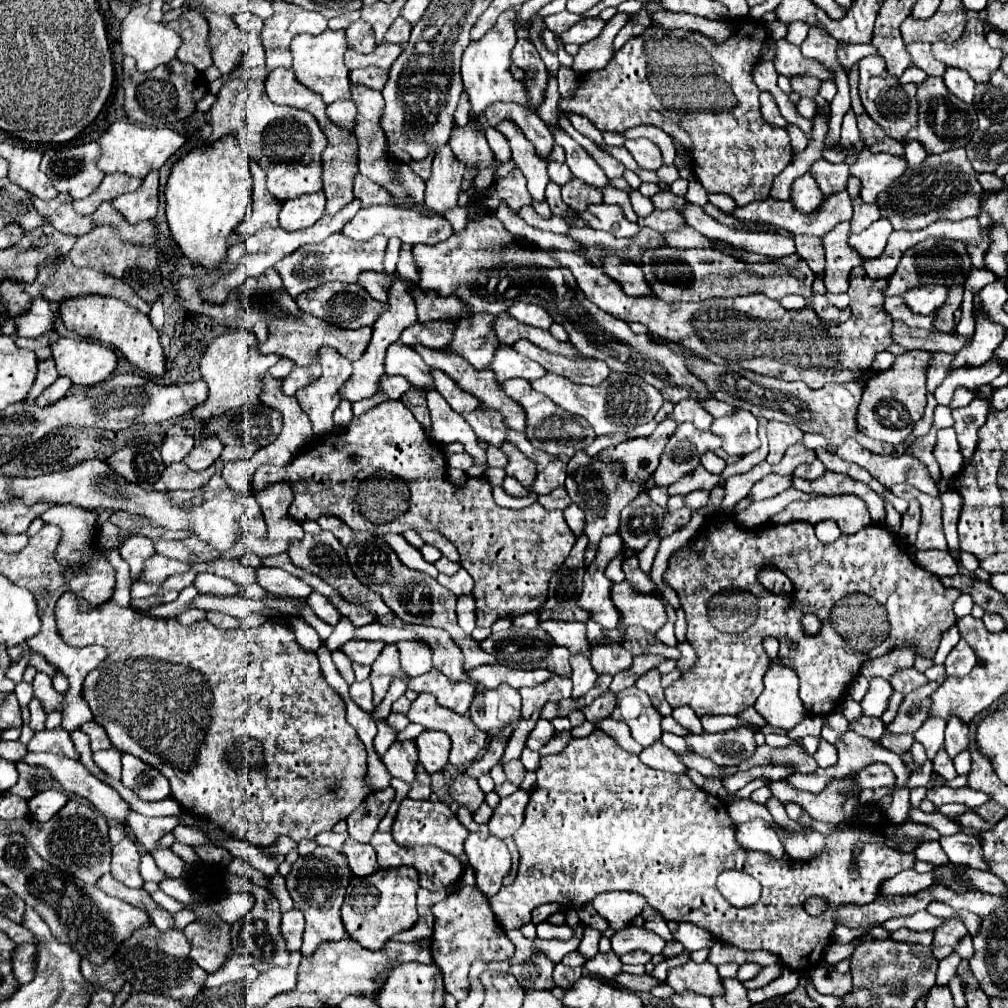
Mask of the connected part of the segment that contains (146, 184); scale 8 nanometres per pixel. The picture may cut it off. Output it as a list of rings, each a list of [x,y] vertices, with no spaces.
[[[148,173],[138,191],[116,197],[112,207],[118,209],[132,225],[154,219],[158,213],[158,173]]]

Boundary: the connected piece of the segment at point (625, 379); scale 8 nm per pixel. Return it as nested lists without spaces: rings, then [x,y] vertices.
[[[546,373],[544,377],[532,381],[532,387],[546,397],[550,397],[556,405],[566,409],[568,413],[584,417],[596,435],[606,433],[628,433],[638,425],[644,425],[654,419],[662,405],[662,393],[656,391],[652,385],[644,383],[638,375],[624,375],[624,373],[612,373],[604,383],[592,387],[592,385],[580,385],[572,383],[570,379]]]

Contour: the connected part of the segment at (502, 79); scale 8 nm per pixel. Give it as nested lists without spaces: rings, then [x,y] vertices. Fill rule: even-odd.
[[[516,9],[504,11],[498,17],[496,25],[482,39],[472,41],[462,55],[462,81],[464,91],[470,97],[470,121],[474,123],[484,123],[484,111],[492,103],[526,103],[526,91],[522,81],[510,75],[510,51],[516,45],[514,17]]]

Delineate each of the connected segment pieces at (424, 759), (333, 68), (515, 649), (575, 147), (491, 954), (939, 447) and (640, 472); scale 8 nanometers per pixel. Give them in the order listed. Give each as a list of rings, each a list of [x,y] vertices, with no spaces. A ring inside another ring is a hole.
[[[424,731],[416,739],[416,747],[418,747],[418,761],[428,773],[436,773],[448,763],[450,737],[446,733]]]
[[[326,29],[324,33],[320,35],[298,35],[292,45],[290,45],[290,51],[292,51],[292,57],[294,57],[294,73],[296,73],[296,79],[306,85],[308,89],[316,91],[318,95],[322,95],[324,103],[334,103],[338,99],[350,99],[350,79],[348,79],[348,67],[344,65],[344,53],[348,49],[348,43],[346,43],[346,33],[344,29],[340,31],[332,31],[332,29]]]
[[[540,627],[528,631],[528,629],[506,629],[506,631],[498,631],[498,633],[492,633],[488,639],[484,639],[482,643],[482,649],[486,653],[492,653],[500,665],[508,665],[508,667],[520,667],[520,669],[548,669],[548,671],[554,671],[556,675],[564,675],[564,677],[570,677],[570,653],[560,647],[560,645],[552,645],[552,637],[542,631]]]
[[[562,129],[552,131],[554,133],[554,141],[558,145],[564,147],[566,151],[566,165],[570,167],[572,175],[582,179],[588,185],[594,185],[598,189],[606,187],[610,181],[606,177],[606,173],[600,169],[600,165],[586,153],[584,147],[580,147],[572,137],[568,137]]]
[[[464,885],[450,893],[444,901],[432,907],[432,915],[436,919],[434,933],[430,941],[430,951],[434,963],[440,967],[444,975],[444,987],[456,999],[468,997],[468,969],[474,961],[506,961],[514,955],[514,945],[504,933],[504,929],[496,923],[496,915],[490,907],[490,901],[484,893],[480,893],[478,885]]]
[[[952,427],[938,431],[934,457],[936,457],[938,465],[940,465],[940,471],[942,471],[944,479],[950,481],[950,479],[954,479],[962,471],[964,459],[962,459],[962,451],[958,447],[956,433],[954,433]]]
[[[664,419],[652,435],[644,439],[630,439],[616,447],[600,451],[596,457],[604,463],[620,463],[624,471],[624,479],[640,479],[646,481],[654,475],[656,467],[660,465],[660,455],[668,437],[678,427],[676,421]]]

